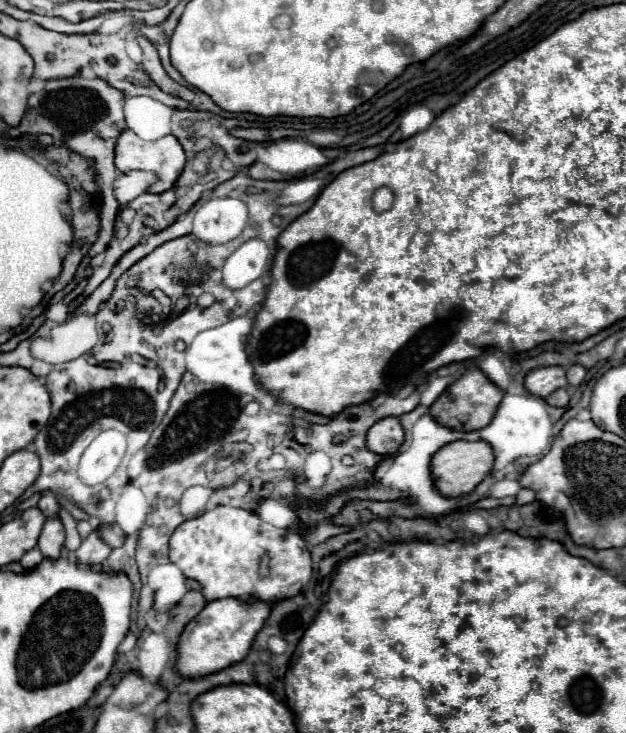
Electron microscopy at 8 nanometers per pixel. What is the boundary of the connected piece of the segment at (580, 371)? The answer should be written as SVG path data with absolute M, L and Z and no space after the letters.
M572 364L572 366L566 368L566 376L568 376L568 384L570 386L580 386L580 382L586 376L586 368L582 368L578 364Z

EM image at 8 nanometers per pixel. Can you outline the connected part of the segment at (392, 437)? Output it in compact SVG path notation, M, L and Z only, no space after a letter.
M384 418L376 422L366 436L366 446L374 454L380 456L392 456L398 452L404 440L404 430L398 422L398 418Z

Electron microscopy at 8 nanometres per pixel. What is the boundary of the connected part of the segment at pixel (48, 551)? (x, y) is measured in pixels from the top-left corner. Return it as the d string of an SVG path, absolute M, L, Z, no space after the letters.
M46 520L42 534L38 538L38 550L42 552L44 558L48 560L58 560L60 558L60 550L64 546L64 526L60 520Z

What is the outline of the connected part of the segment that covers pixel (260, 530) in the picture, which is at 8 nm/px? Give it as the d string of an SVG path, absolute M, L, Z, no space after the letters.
M216 506L214 510L180 524L170 538L170 562L174 562L184 576L202 584L206 602L228 596L240 596L240 600L256 596L256 600L268 600L268 604L276 604L280 600L288 600L288 596L296 596L296 592L300 592L300 588L304 588L312 576L312 558L304 538L298 532L276 528L264 522L256 512L234 506Z

